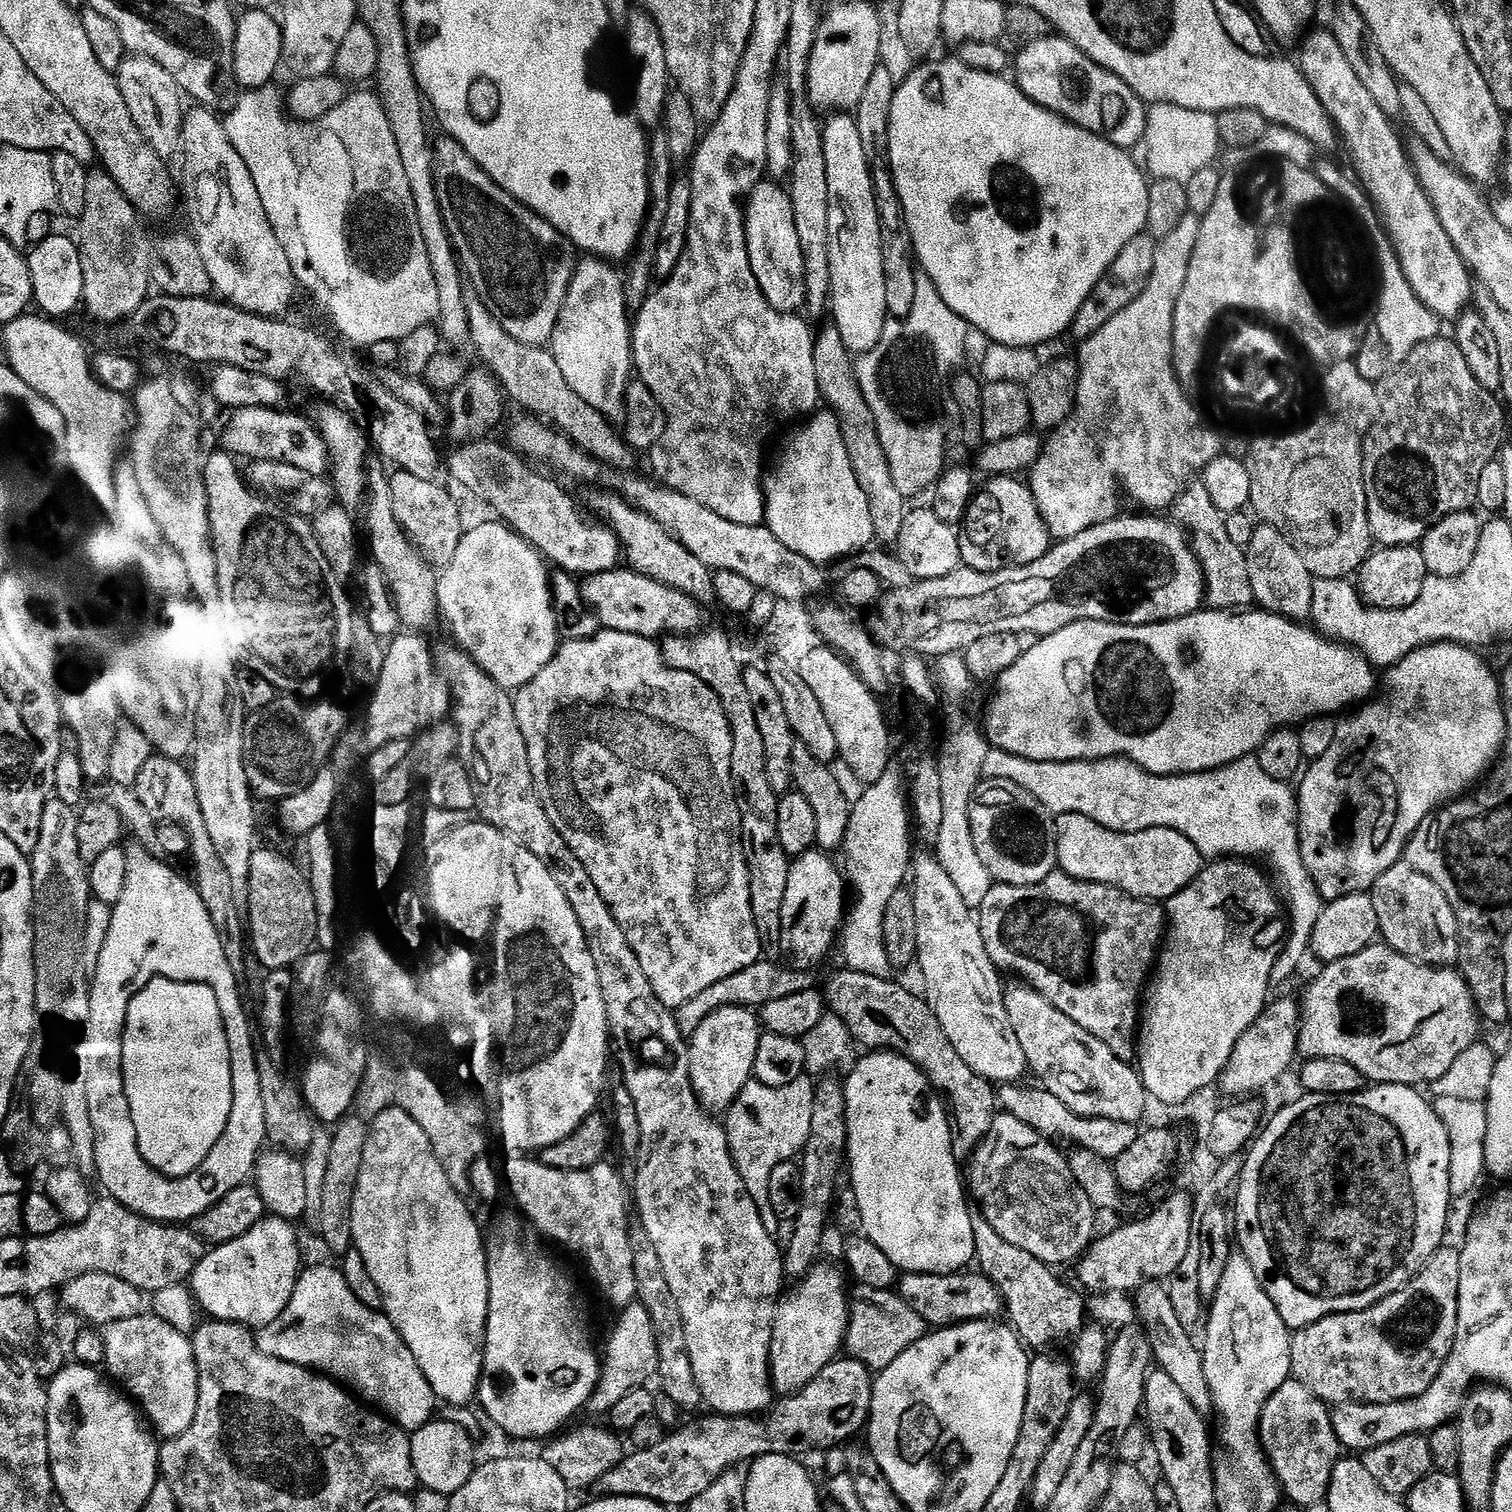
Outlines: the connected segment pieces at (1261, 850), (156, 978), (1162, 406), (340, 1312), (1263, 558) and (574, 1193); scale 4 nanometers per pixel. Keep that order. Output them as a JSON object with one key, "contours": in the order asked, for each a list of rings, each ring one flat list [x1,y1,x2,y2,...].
{"contours":[[[989,747,986,754,986,766,983,779,988,782,1003,782,1013,789,1033,796,1053,817,1062,814,1086,814,1102,826,1115,832,1137,832,1151,828,1173,828,1178,834,1186,834,1194,846,1198,846,1200,855,1205,858,1260,858,1268,856,1267,867,1270,869,1274,887,1286,909,1290,921,1290,935,1286,947,1276,963,1276,972,1288,980,1296,972,1300,959,1310,952,1314,926,1324,909,1326,901,1318,894,1306,862,1302,862,1300,853,1300,810,1298,796,1287,783,1278,778,1270,778,1262,770,1255,755,1243,756,1238,762,1215,768,1212,772,1195,772,1185,776,1155,776,1138,765,1123,758,1110,760,1075,760,1074,762,1034,762,1030,758,1018,758,1001,748]],[[156,973,149,977,146,988,129,996,127,1007,124,1009,123,1028,120,1028,120,1033,115,1035,115,1038,119,1041,120,1090,125,1103,128,1103,128,1120,131,1121,136,1154,140,1157,140,1163,144,1164,153,1175,166,1180,169,1184,183,1183,204,1168,209,1156,212,1156,217,1145,224,1140,225,1132,228,1132,232,1121,232,1110,236,1104,235,1073,232,1073,232,1043,229,1040,223,1008,220,1008,219,999,216,997,216,987,207,981,188,982,163,973]],[[1187,212,1182,220,1178,222,1178,226,1174,226,1174,230,1170,230,1170,234,1166,234,1166,238,1157,243,1156,253,1154,254,1154,268,1150,274,1150,278,1146,282,1146,286,1142,290,1142,294,1138,294,1138,298,1134,298,1134,302,1130,302,1130,306,1126,306,1126,310,1118,310,1118,314,1114,314,1114,318,1110,318,1110,322,1106,322,1106,326,1102,326,1102,330,1098,330,1090,339,1083,341,1079,345,1080,356,1078,355,1078,363,1080,365,1080,377,1078,378,1078,386,1076,387,1076,408,1066,418,1066,422,1062,422,1056,428,1053,428,1047,439,1043,441,1038,462,1030,470,1030,477,1032,476,1032,480,1030,479,1032,497,1042,514,1042,518,1046,522,1048,533,1051,534,1053,541,1069,540,1070,538,1074,538,1074,534,1082,534,1082,530,1090,530,1090,526,1098,526,1102,522,1112,520,1114,517,1121,515,1120,488,1134,503,1141,504,1144,507,1141,509,1158,510,1154,508,1164,507,1164,509,1167,509,1175,504,1180,493,1188,487,1190,481,1195,477,1192,475,1195,472,1196,475,1203,473,1204,467,1215,456,1221,455,1221,437,1216,437,1204,425,1207,423,1205,423,1183,392,1183,386,1177,380,1176,371,1172,365,1174,310,1178,302,1178,294,1182,294,1182,286,1186,284,1186,270,1190,270,1190,258,1194,254,1194,246,1198,244,1200,222,1201,217,1194,215,1193,212]],[[305,1267,296,1277,294,1294,286,1302,286,1310,259,1329,256,1341,266,1354,282,1362,311,1368,335,1380,409,1434,437,1415,436,1395,414,1354,410,1354,410,1346,406,1346,383,1311,362,1306,354,1298,354,1290,350,1290,339,1267]],[[1261,523,1250,538,1250,546,1246,550,1246,555,1250,572,1250,590,1254,590,1255,603,1263,611,1285,616,1287,620,1307,621,1312,614,1312,582,1314,577,1310,574,1310,570,1306,570,1306,565,1302,562,1302,557,1299,556,1298,550,1294,550,1294,546,1290,546,1287,538,1268,524]],[[508,1158,500,1176,508,1187,513,1206,521,1212,519,1215,545,1241,553,1240,566,1251,581,1256,597,1290,613,1304,613,1309,619,1310,634,1303,636,1250,632,1246,628,1224,630,1192,624,1189,623,1178,608,1162,601,1162,586,1170,567,1172,554,1170,536,1158]]]}

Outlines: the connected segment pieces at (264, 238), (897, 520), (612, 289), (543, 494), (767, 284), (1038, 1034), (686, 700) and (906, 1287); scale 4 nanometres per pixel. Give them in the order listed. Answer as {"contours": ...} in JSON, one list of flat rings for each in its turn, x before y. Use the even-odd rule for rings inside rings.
{"contours":[[[192,106,184,113,184,125,180,131,180,143,182,153,184,152,184,208,188,211,188,224,190,235,196,241,198,254,202,254,202,263,206,266,206,274,210,274,212,287,215,295,225,304,232,304,235,308,240,308,244,312,252,312,255,316,271,316,280,318,292,304,292,299,298,293,296,276,292,273,290,258,286,258,286,250,282,250,282,242,274,234,274,226,266,218,266,210,262,210,262,198,258,198,258,186,254,186,254,178,250,178,250,170,246,170,246,162,242,162,242,154,234,150,234,146,228,141,228,135,224,129,221,117,215,116,215,111,204,106]],[[828,322,820,333,819,331,815,333,814,374,818,374,818,386,823,403,835,414,840,423,842,438,846,442,846,454,850,454,850,466,854,466,854,478,858,478,858,486,862,486,862,494,866,494,866,502,870,506,870,522,874,522,875,543,895,546,906,515,906,507,904,508,906,498,901,495,894,486,894,480,890,478,886,454,878,442,876,423,856,381,853,357,842,342,842,334,838,334,835,323]],[[584,258,577,263,554,326,550,351,558,370,562,370,562,378,570,382,570,390,605,419,620,422,626,390,634,376,632,324,624,296,625,277,612,268,603,258]],[[492,438,461,443,448,460,449,474,470,495,489,504,500,515,497,517,532,545,549,565,576,578,608,572,617,567,622,560,622,549,612,529,589,518,582,508,580,513,575,498,564,492,562,485,555,484,551,475,539,476,536,473,539,471,519,452,501,444,495,444]],[[761,182,746,198,744,229,748,257,766,302,770,302,774,310,796,314,805,305,803,252,794,226,791,198,783,187,780,189,776,184,779,183]],[[1023,982,1008,988,1003,999,1008,1021,1022,1046,1022,1054,1026,1054,1031,1075,1040,1079,1037,1081,1046,1091,1079,1116,1141,1123,1148,1092,1139,1071,1129,1061,1118,1058,1106,1042,1098,1042,1078,1022,1070,1022,1045,996]],[[600,630,582,641,563,641,551,662,525,688,515,693,512,705,518,730,522,730,522,738,528,747,528,765,532,771,536,797,546,810,548,821,554,830,558,830,558,834,562,834,574,858,586,866,586,874,590,874,594,886,598,886,598,894,606,906,610,906,614,922,618,922,622,934,626,934,626,942,630,942,630,950,634,950,642,966,642,974,646,974,662,1004,669,1010,681,1008,690,1002,690,998,698,998,702,990,714,986,714,982,722,982,722,978,730,978,730,974,738,974,738,970,746,970,746,966,761,959,762,929,752,918,750,878,740,841,740,815,730,774,732,735,714,690,710,690,710,686,706,686,694,674,666,666,660,644,655,639]],[[965,1270,950,1274,918,1274,910,1272,898,1280,898,1295,933,1329,952,1328,967,1320,990,1320,1004,1312,1000,1291,979,1271]]]}

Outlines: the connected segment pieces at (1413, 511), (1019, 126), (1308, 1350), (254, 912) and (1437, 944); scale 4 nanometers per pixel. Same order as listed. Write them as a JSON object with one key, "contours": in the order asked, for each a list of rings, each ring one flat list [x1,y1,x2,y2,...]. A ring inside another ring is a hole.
{"contours":[[[1441,334,1435,340,1422,342,1422,346,1414,346,1414,350,1410,350,1410,358,1406,358,1406,362,1402,362,1402,366,1398,366,1393,372,1381,376,1376,384,1380,413,1377,414,1376,421,1372,423,1372,429,1364,439,1362,474,1364,475,1364,489,1366,490,1368,529,1372,532,1373,541,1385,548,1393,548,1403,544,1419,545,1420,541,1439,520,1455,512,1469,511,1476,504,1478,477,1481,476,1482,470,1490,461,1497,459,1498,453,1505,443,1505,405,1498,399,1497,393,1486,390,1486,386,1482,386,1482,382,1478,382,1478,378,1474,378,1474,373,1471,372,1470,366,1466,366,1466,358,1463,356,1462,350,1458,350,1455,339,1448,337,1447,340,1446,336]],[[955,58,931,60,917,63,920,65,905,80,899,81,888,122,888,166,892,184,900,199,900,210,904,213,904,224,912,239,912,251,923,275,930,277,938,294,942,294,942,302,946,302,946,306,950,306,950,310,954,310,954,314,961,316,975,331,977,328,985,332,993,344,1035,349,1038,344,1044,344,1063,332,1065,335,1071,329,1078,310,1082,308,1082,302,1090,298,1094,286,1098,286,1114,258,1122,254,1126,242,1147,229,1149,177,1139,163,1136,165,1128,157,1131,155,1125,149,1114,146,1101,136,1087,132,1085,128,1071,124,1064,117,1034,103,1007,75,995,76,989,72,970,70,970,66]],[[1442,1246,1438,1249,1430,1258,1430,1262,1426,1262,1426,1266,1422,1266,1422,1270,1418,1270,1418,1274,1414,1279,1406,1282,1406,1286,1402,1286,1394,1294,1379,1300,1374,1306,1357,1312,1339,1312,1314,1322,1309,1328,1299,1329,1292,1338,1292,1376,1294,1379,1302,1382,1302,1386,1306,1386,1319,1400,1324,1401,1329,1406,1349,1404,1350,1402,1385,1404,1386,1402,1398,1402,1399,1400,1413,1400,1423,1394,1430,1386,1430,1382,1434,1382,1434,1378,1438,1378,1438,1374,1454,1346,1454,1338,1458,1330,1458,1286,1462,1278,1462,1266,1460,1265,1459,1251,1455,1247,1453,1249,1448,1247]],[[256,850,253,857,250,858,249,898,246,907,248,932,246,928,246,936,250,941,251,955,252,952,256,955,257,962,264,967,264,970,288,970,299,965,300,961,313,951,314,945,317,943,318,914,314,894,309,877,303,871,301,872,276,852]],[[1401,862,1390,866,1378,882,1374,882,1370,889,1370,895,1374,902,1374,911,1378,913,1378,926,1383,943,1393,948,1398,954,1410,958,1419,964,1425,964,1431,968,1456,968,1460,962,1460,935,1458,934,1458,918,1454,918,1454,909,1442,889,1426,874,1418,874,1414,866]]]}

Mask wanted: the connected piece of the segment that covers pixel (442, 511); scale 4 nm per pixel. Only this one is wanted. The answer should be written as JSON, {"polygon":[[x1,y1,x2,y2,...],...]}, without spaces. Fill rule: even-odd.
{"polygon":[[412,472,394,473,386,487,392,503,393,518,411,541,412,547,437,565,448,564,450,558,454,558,454,550,458,550,458,542,466,531,466,524,460,521,460,508,455,498,442,485,423,480]]}

